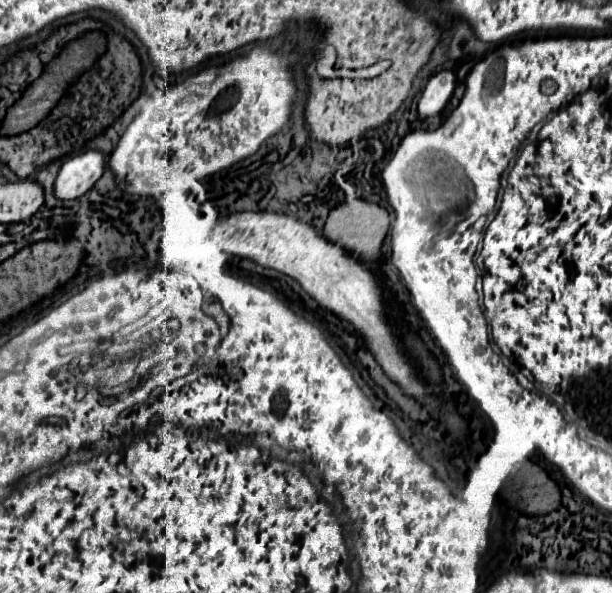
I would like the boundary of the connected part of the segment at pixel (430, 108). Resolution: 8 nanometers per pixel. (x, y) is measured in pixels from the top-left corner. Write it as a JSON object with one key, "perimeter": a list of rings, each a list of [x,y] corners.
{"perimeter":[[[451,70],[440,71],[429,79],[418,101],[421,115],[436,115],[445,108],[456,86],[455,73]]]}

